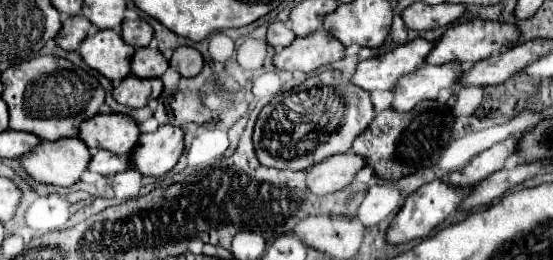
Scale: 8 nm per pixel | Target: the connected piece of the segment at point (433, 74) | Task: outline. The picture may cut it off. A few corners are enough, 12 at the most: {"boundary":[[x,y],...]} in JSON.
{"boundary":[[422,65],[396,81],[392,107],[416,103],[452,89],[462,67]]}

